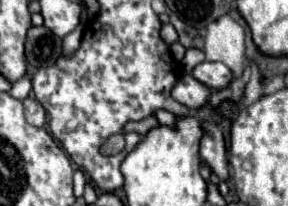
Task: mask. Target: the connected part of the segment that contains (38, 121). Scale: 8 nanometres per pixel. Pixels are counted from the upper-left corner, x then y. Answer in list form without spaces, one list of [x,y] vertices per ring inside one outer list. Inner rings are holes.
[[[28,96],[24,100],[24,114],[32,126],[44,126],[44,122],[46,122],[44,106],[40,102],[36,102],[36,98],[32,98],[32,96]]]

